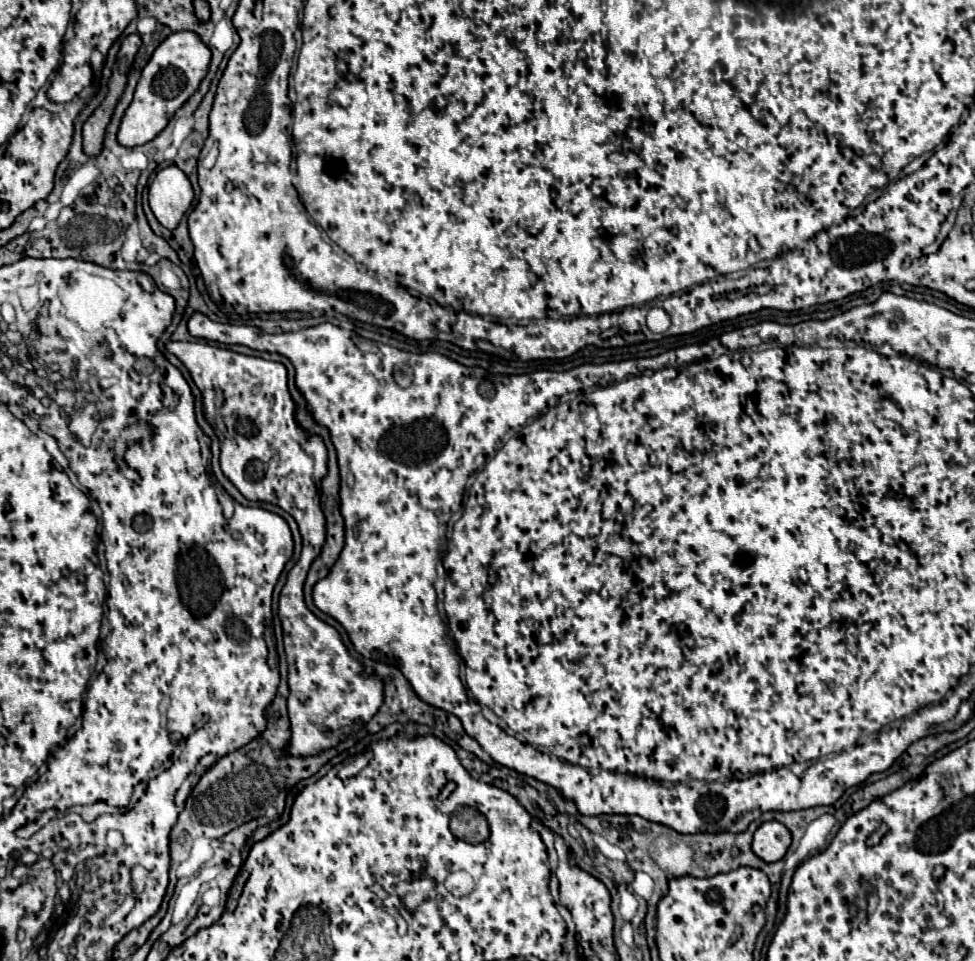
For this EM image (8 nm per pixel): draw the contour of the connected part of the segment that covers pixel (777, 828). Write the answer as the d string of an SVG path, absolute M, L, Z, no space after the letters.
M778 821L762 823L752 841L752 851L766 863L780 861L790 845L790 831Z

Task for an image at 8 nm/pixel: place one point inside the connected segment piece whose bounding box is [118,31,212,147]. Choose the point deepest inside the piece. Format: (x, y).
(171, 77)

